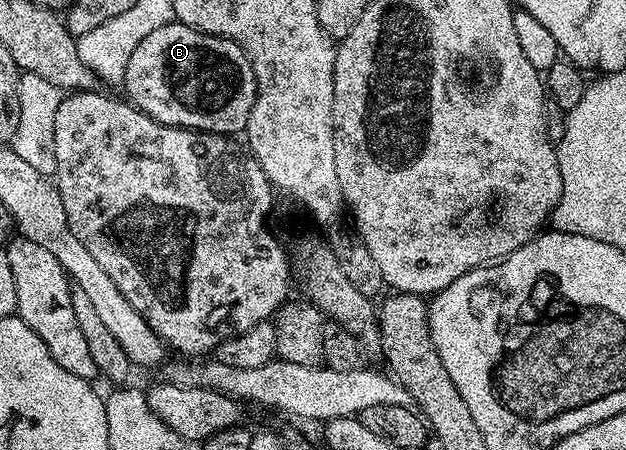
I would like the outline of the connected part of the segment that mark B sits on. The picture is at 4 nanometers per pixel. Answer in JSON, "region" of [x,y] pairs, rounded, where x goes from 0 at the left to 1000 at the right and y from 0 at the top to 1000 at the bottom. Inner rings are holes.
{"region":[[[281,47],[248,64],[248,73],[235,73],[235,82],[216,100],[216,118],[209,118],[209,136],[203,136],[198,184],[204,227],[243,264],[268,267],[268,256],[281,242],[284,229],[302,247],[329,247],[340,256],[350,280],[367,282],[379,296],[390,293],[411,213],[411,173],[404,147],[380,96],[353,78],[332,78],[315,60],[300,60],[297,51]]]}

